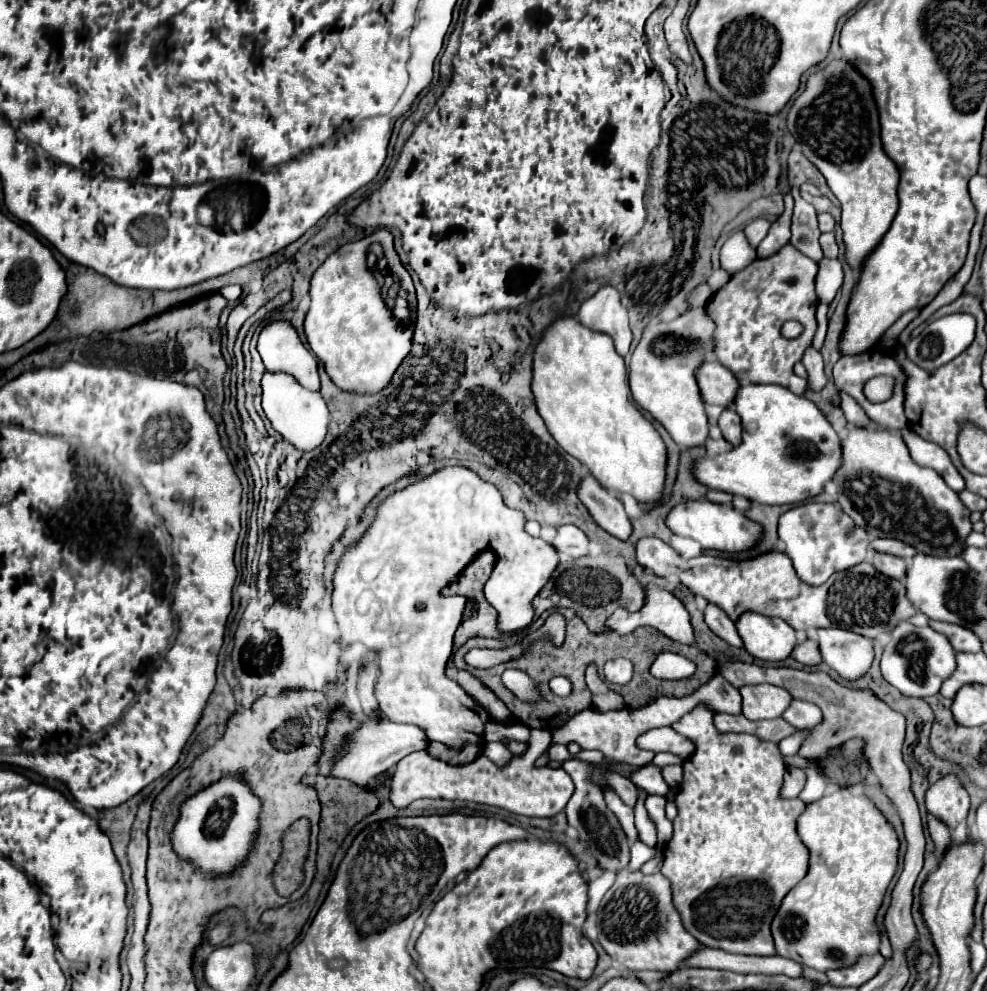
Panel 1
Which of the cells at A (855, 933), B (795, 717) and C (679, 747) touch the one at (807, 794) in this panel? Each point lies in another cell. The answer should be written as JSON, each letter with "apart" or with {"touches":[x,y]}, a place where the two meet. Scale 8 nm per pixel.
{"A":{"touches":[816,800]},"B":"apart","C":"apart"}

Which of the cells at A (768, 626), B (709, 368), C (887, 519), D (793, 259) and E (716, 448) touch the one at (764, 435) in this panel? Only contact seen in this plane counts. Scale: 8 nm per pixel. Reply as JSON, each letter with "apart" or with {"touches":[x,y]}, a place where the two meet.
{"A":"apart","B":{"touches":[735,395]},"C":{"touches":[842,460]},"D":{"touches":[774,384]},"E":{"touches":[719,454]}}

